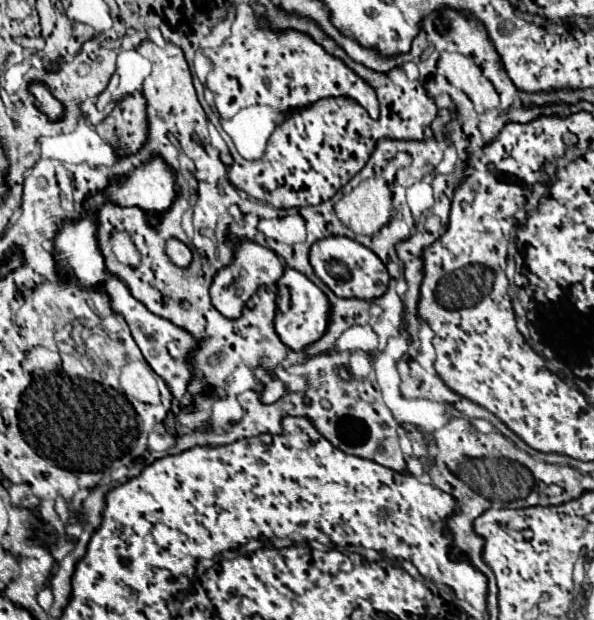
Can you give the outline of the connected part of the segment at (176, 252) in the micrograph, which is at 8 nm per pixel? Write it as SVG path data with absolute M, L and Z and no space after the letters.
M168 239L166 255L176 267L188 267L188 263L192 263L192 251L178 239Z

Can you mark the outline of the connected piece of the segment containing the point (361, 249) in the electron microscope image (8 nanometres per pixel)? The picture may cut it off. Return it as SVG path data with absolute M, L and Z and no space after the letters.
M326 237L312 245L310 263L314 273L338 295L344 299L364 299L372 301L386 293L390 275L386 265L378 259L378 255L364 245L348 239L348 237Z

